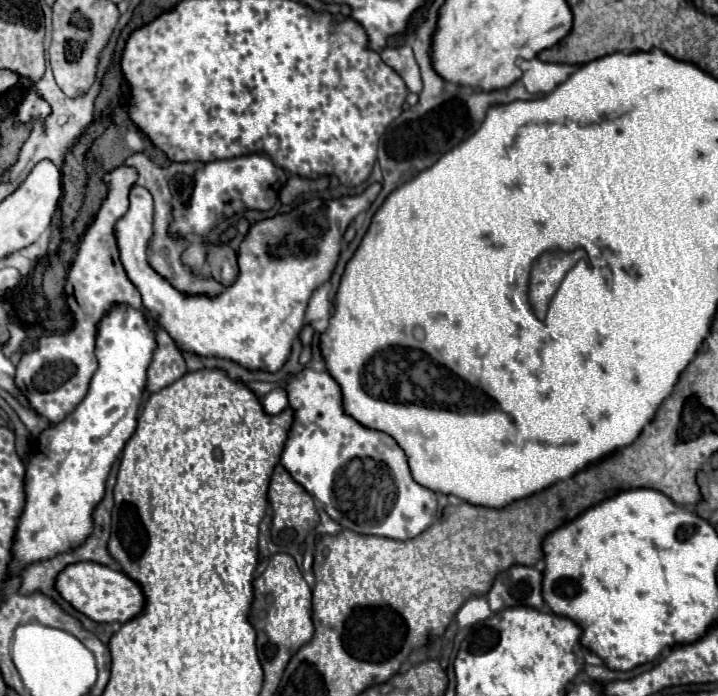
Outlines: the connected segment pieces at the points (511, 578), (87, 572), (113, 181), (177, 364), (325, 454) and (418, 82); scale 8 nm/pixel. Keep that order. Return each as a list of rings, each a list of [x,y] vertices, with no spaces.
[[[512,566],[498,574],[494,586],[488,592],[492,612],[500,612],[510,606],[542,608],[542,572],[532,566]]]
[[[78,562],[66,566],[58,580],[56,590],[82,614],[96,622],[128,622],[136,618],[144,610],[144,592],[138,582],[128,578],[124,572],[112,570],[108,566],[96,564],[96,562]]]
[[[120,166],[114,172],[106,174],[104,180],[108,182],[110,192],[96,220],[86,230],[80,242],[76,260],[68,272],[68,282],[64,287],[66,302],[74,312],[76,324],[70,332],[40,338],[38,346],[32,352],[26,352],[16,366],[16,378],[14,378],[16,388],[28,398],[30,408],[38,416],[46,418],[50,424],[62,422],[76,408],[76,404],[86,396],[88,382],[98,368],[98,360],[94,356],[94,340],[96,340],[100,318],[112,308],[112,304],[118,304],[118,302],[130,304],[134,308],[142,306],[140,292],[136,290],[136,286],[130,282],[130,278],[122,268],[116,236],[114,236],[116,220],[124,216],[128,210],[128,192],[134,186],[136,170],[128,166]]]
[[[156,328],[156,340],[158,348],[148,368],[148,392],[158,392],[188,372],[184,358],[168,332]]]
[[[304,368],[288,382],[286,392],[288,402],[294,408],[294,426],[286,440],[280,462],[298,484],[302,484],[316,500],[326,506],[326,512],[332,520],[358,534],[374,534],[394,540],[414,538],[434,522],[436,494],[414,482],[408,468],[408,458],[392,436],[380,430],[370,430],[344,412],[340,384],[328,372]]]
[[[400,46],[400,48],[386,48],[380,52],[382,60],[392,66],[406,82],[410,92],[420,92],[422,90],[422,78],[420,78],[420,68],[414,60],[412,48],[410,46]]]

